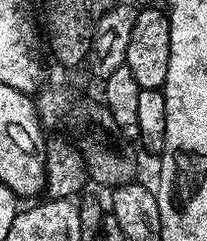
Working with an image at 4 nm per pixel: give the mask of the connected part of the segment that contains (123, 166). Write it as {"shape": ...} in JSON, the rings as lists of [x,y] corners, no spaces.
{"shape":[[[45,87],[35,101],[36,111],[40,113],[40,123],[45,129],[65,128],[71,139],[84,156],[91,183],[109,184],[115,190],[122,184],[133,183],[136,176],[136,160],[132,157],[133,145],[120,132],[119,126],[110,118],[103,103],[87,100],[68,88]]]}

